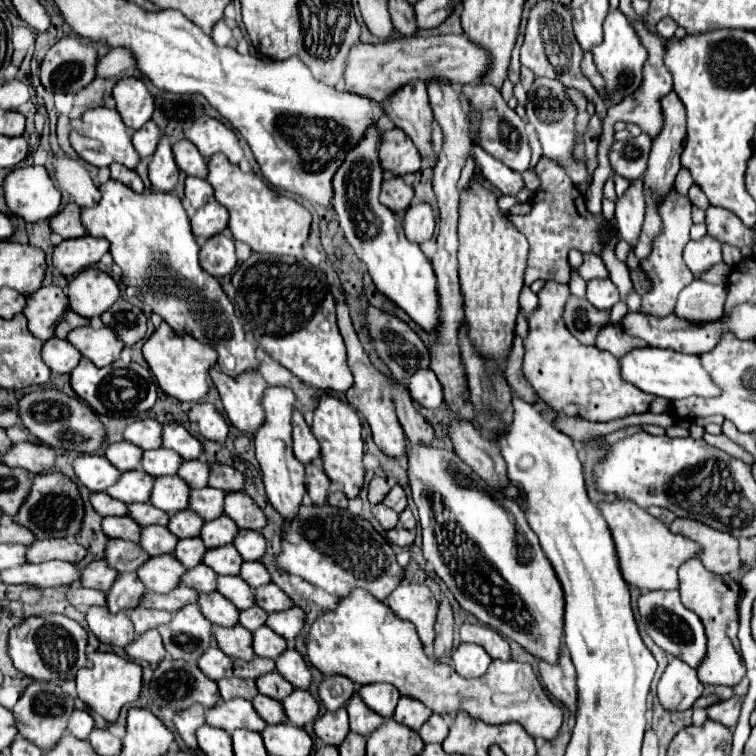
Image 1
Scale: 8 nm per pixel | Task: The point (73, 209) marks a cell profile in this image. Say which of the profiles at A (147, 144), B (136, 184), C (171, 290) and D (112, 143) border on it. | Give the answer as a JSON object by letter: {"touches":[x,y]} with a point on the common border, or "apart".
{"A":"apart","B":"apart","C":{"touches":[82,222]},"D":"apart"}

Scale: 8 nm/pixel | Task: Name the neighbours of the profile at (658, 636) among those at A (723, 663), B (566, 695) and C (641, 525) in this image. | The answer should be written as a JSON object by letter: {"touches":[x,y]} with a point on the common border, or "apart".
{"A":{"touches":[700,620]},"B":"apart","C":{"touches":[659,589]}}

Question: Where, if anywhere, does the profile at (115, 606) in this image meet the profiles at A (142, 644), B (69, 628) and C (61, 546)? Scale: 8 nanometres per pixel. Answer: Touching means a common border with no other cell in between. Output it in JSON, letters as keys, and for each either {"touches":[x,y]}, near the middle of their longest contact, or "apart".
{"A":"apart","B":"apart","C":"apart"}

